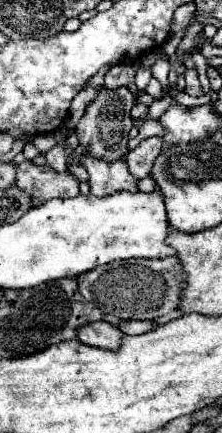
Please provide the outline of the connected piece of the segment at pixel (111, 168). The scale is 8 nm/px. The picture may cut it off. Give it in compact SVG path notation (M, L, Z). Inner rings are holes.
M85 153L81 155L81 165L89 173L91 195L105 197L121 189L129 189L129 191L137 189L137 179L131 175L125 161L107 163L97 157L89 157L89 153Z

